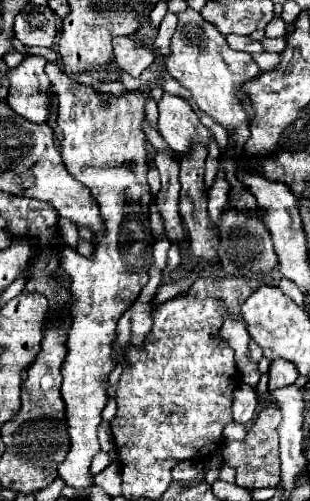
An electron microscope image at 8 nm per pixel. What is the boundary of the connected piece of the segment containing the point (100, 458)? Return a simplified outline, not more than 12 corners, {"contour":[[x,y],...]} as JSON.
{"contour":[[100,450],[91,463],[91,473],[103,471],[112,459],[108,453]]}

